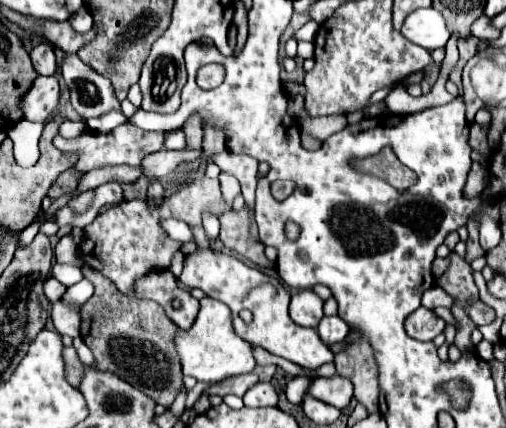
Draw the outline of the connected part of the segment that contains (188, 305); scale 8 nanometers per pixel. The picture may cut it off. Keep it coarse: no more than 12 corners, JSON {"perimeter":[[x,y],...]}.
{"perimeter":[[166,273],[142,279],[142,299],[158,301],[166,315],[190,329],[200,301]]}

